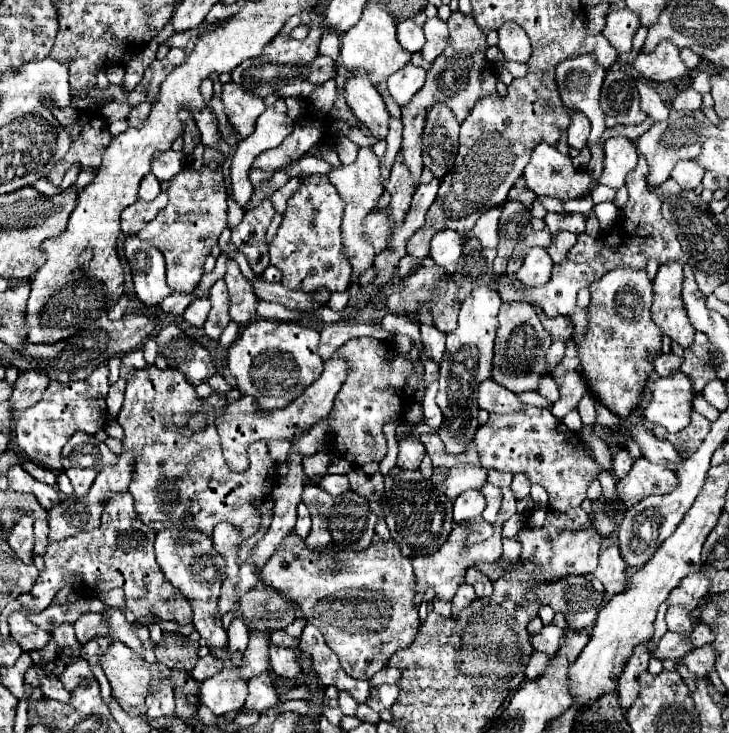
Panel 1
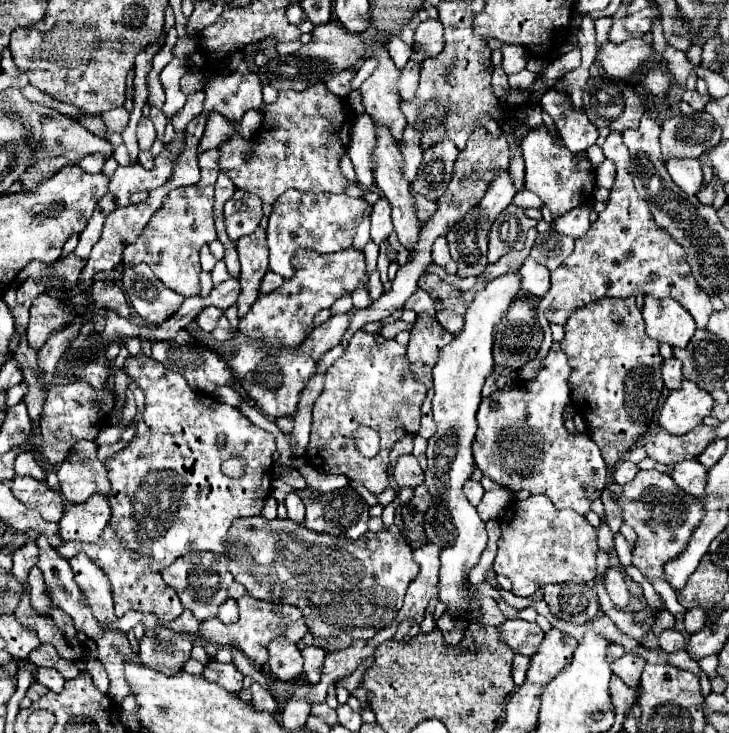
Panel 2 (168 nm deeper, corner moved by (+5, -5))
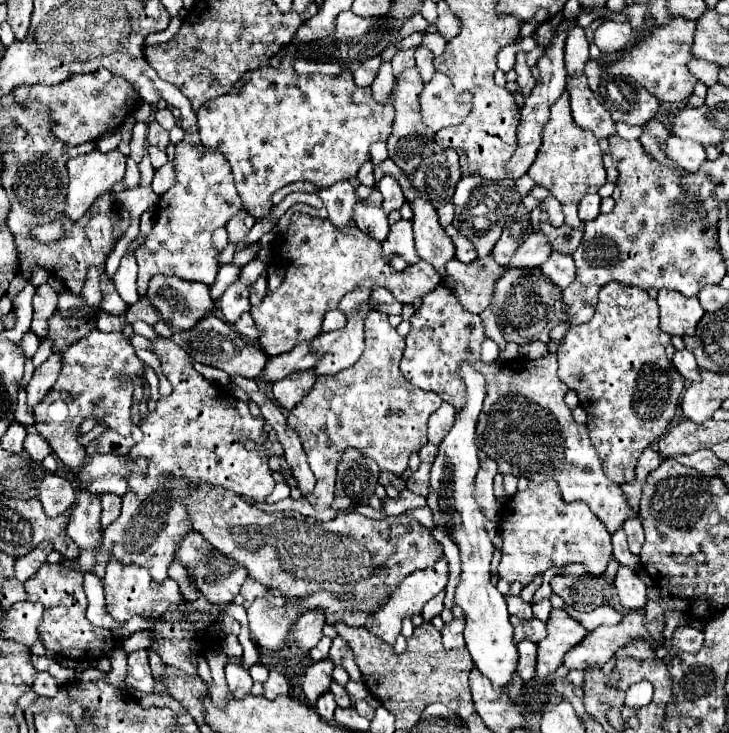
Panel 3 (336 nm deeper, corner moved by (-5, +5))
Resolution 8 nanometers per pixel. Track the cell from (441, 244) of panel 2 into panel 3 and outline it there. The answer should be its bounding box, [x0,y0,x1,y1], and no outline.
[444,226,476,264]

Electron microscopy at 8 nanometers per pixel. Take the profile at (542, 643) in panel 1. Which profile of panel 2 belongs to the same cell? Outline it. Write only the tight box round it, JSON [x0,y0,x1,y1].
[500,620,544,656]

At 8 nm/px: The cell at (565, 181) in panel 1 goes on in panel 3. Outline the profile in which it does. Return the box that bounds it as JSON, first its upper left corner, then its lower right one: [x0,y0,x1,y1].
[528,94,606,230]

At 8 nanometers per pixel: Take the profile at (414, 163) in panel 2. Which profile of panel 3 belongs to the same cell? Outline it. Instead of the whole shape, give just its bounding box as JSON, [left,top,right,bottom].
[420,72,472,132]

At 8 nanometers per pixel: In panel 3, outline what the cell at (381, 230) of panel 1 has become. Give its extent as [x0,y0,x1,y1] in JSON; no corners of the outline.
[376,176,406,214]

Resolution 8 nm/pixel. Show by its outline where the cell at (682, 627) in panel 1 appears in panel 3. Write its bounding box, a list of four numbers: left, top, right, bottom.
[668,626,704,656]

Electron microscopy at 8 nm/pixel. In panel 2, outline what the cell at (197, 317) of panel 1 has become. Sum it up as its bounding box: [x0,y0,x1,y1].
[196,306,222,332]

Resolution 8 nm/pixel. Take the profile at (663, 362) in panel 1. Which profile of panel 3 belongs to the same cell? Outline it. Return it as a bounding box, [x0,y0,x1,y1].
[672,350,700,382]

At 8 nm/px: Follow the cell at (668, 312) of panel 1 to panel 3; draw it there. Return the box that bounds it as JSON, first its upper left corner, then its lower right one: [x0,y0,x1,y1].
[658,290,704,336]

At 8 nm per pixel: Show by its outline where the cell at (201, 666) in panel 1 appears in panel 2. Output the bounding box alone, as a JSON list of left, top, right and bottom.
[202,662,244,692]

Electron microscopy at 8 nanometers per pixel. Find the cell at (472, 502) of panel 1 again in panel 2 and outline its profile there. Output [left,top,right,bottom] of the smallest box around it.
[462,480,484,506]

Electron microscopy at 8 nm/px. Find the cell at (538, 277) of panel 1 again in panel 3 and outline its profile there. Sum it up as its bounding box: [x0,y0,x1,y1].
[540,252,574,288]

